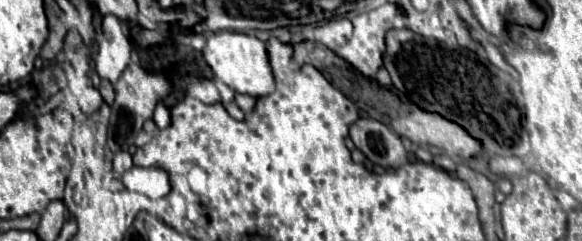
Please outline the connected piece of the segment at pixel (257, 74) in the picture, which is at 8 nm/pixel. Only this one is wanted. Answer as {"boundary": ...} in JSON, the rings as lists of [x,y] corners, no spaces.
{"boundary":[[[232,31],[212,33],[208,37],[208,53],[204,57],[206,57],[206,63],[214,71],[214,77],[220,79],[222,83],[226,83],[236,93],[244,93],[244,95],[252,95],[252,97],[264,97],[276,89],[276,81],[274,81],[274,73],[270,67],[266,43],[256,39],[256,37],[232,33]]]}

